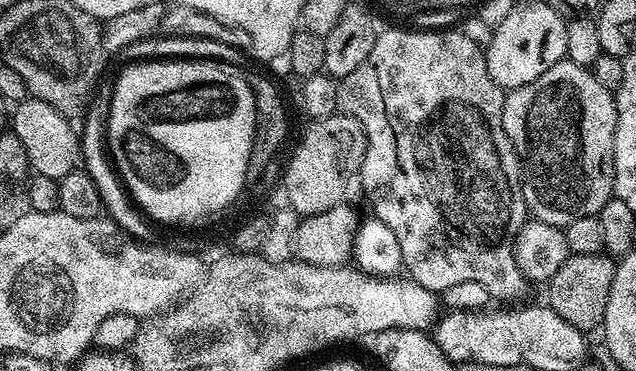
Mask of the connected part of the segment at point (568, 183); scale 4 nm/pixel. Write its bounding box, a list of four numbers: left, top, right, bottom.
[502,58,618,229]

